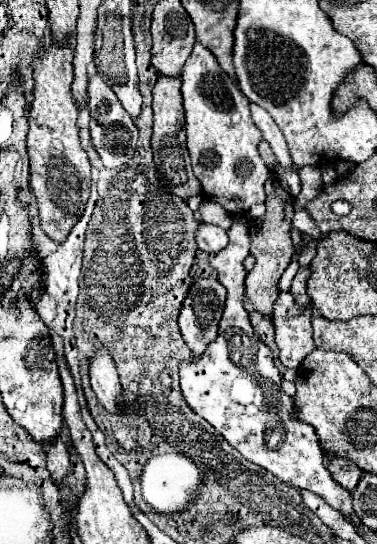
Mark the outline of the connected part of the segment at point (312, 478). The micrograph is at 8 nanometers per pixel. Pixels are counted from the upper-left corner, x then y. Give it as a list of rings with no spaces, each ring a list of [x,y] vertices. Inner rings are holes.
[[[240,216],[234,218],[234,226],[228,230],[228,248],[210,256],[210,266],[218,272],[218,282],[228,290],[226,308],[220,320],[218,338],[208,346],[204,356],[192,362],[180,364],[180,386],[188,406],[214,426],[224,440],[234,446],[246,460],[272,472],[278,480],[298,490],[308,490],[324,498],[342,516],[352,518],[350,492],[344,492],[334,484],[332,474],[322,464],[324,452],[316,440],[314,428],[292,420],[292,398],[280,388],[280,372],[274,364],[272,350],[254,336],[248,312],[244,308],[244,258],[250,254],[248,226]]]

